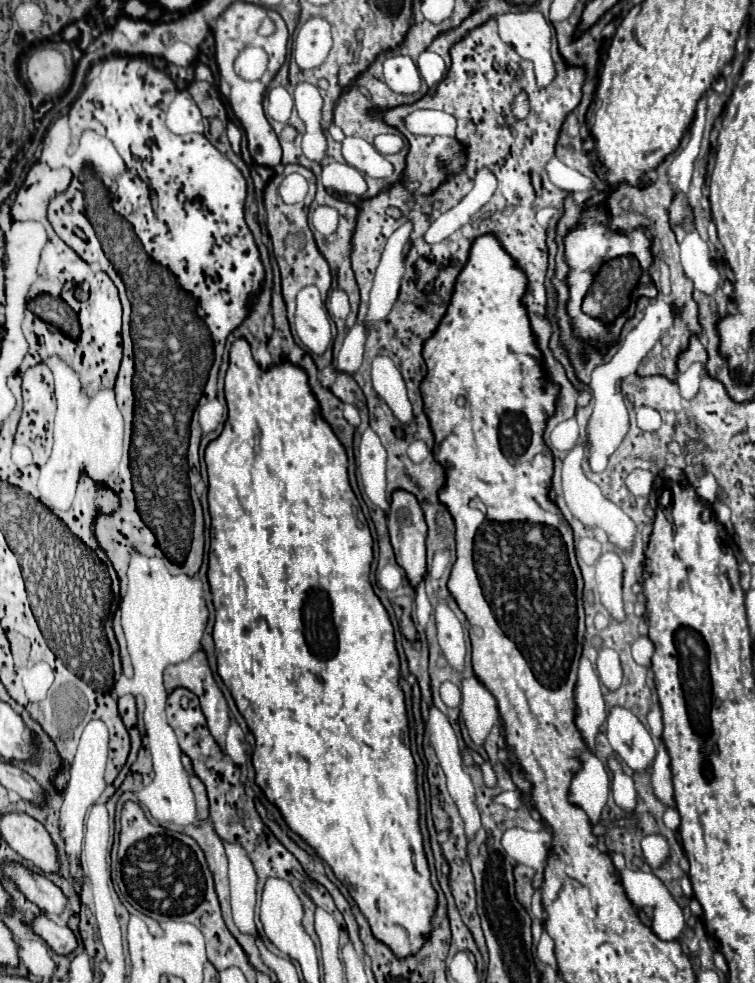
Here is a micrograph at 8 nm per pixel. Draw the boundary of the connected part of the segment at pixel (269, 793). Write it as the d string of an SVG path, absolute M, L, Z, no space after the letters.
M238 340L232 344L224 392L228 404L228 420L222 434L206 448L206 468L210 480L208 510L212 516L208 582L216 608L216 624L212 636L216 644L218 674L228 686L240 714L244 716L250 732L256 738L256 748L252 754L256 784L262 788L264 796L280 810L288 828L296 832L306 844L310 844L314 852L332 868L334 876L348 888L352 900L358 904L360 912L368 920L376 940L386 944L396 958L406 958L416 954L424 946L424 940L428 940L438 898L430 882L430 870L418 826L416 764L410 752L404 692L398 682L400 660L394 644L394 628L368 578L372 564L372 536L362 508L348 482L346 450L322 418L320 406L308 386L306 372L290 362L272 366L268 372L264 372L254 362L246 340Z

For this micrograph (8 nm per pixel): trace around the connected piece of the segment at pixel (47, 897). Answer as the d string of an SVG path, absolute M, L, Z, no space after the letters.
M6 864L4 874L16 882L20 892L46 914L60 914L66 906L66 896L46 876L34 874L20 864Z

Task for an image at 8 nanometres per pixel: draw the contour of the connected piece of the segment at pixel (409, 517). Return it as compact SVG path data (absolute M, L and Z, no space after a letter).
M394 490L392 492L390 512L388 512L388 532L390 532L390 540L394 546L394 554L396 554L398 564L406 570L410 584L418 586L418 582L426 576L426 546L424 546L426 522L424 522L422 508L420 508L414 494L410 494L406 490Z

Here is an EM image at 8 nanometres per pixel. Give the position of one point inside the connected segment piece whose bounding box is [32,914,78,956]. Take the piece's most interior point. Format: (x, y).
(61, 939)

